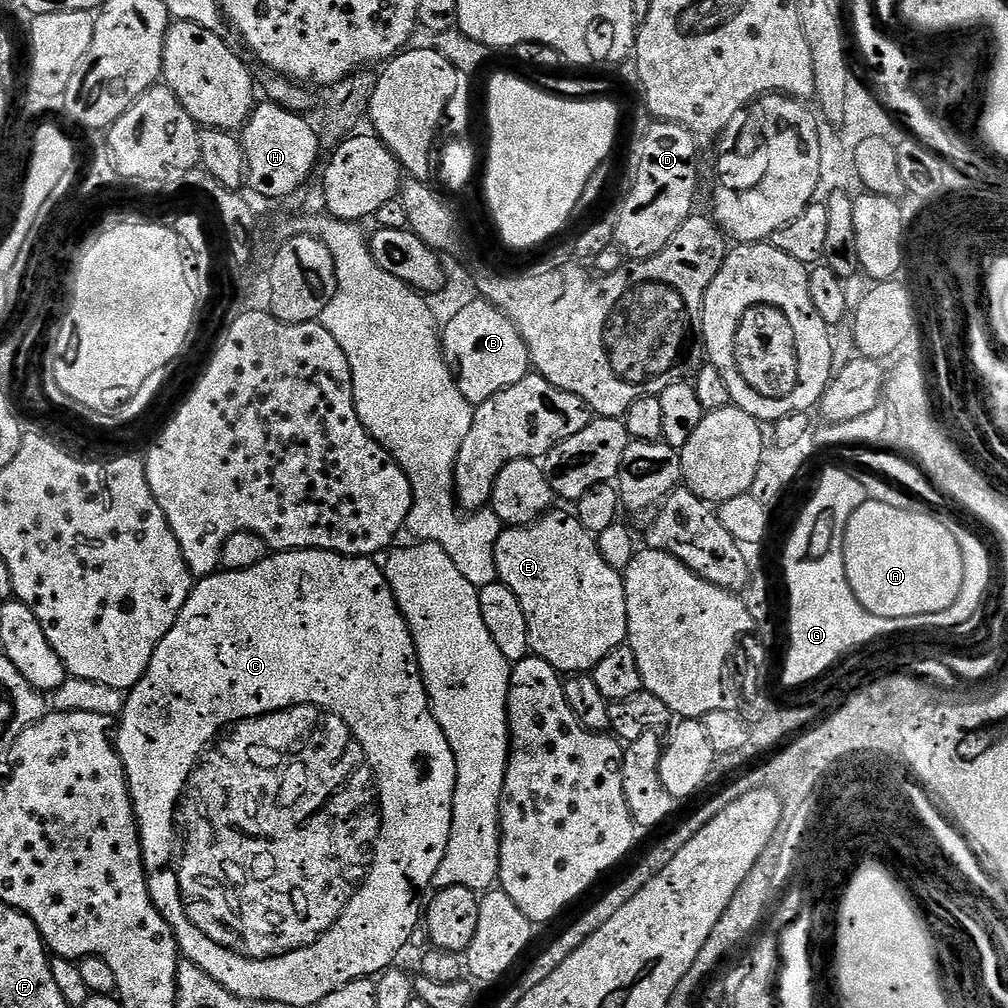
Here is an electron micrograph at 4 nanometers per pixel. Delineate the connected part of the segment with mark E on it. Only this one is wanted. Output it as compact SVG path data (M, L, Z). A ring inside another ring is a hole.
M549 510L532 524L505 527L494 550L499 583L514 590L514 598L526 614L526 630L531 655L550 662L561 674L588 674L619 644L628 639L626 590L623 575L602 558L596 536L582 526L571 511Z

